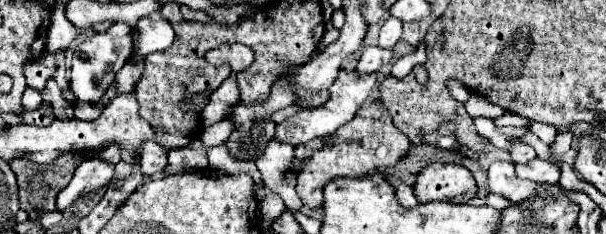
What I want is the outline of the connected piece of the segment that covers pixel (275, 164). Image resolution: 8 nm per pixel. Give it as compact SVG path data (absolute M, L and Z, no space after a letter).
M277 139L269 141L265 153L257 161L257 169L261 171L263 185L279 195L287 209L299 211L301 199L295 193L295 173L291 171L293 165L293 145L281 143Z

